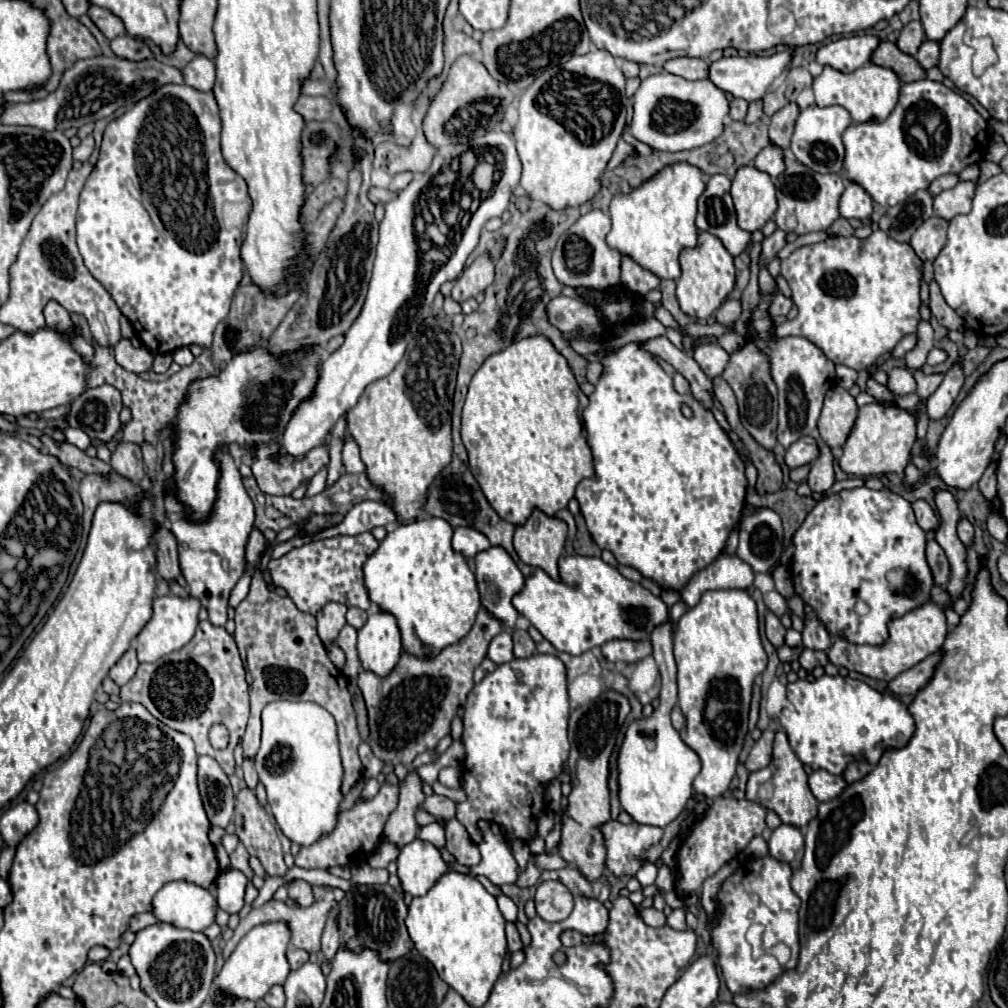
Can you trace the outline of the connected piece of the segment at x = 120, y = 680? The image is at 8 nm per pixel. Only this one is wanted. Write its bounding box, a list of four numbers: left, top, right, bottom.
[110,648,138,686]

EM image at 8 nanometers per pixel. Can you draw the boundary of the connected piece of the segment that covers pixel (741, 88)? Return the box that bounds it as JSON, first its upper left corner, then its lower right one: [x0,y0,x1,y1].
[710,48,792,102]

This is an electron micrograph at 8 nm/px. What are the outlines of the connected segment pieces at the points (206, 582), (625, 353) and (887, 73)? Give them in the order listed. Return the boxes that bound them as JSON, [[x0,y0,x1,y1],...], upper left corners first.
[[164,448,254,626],[576,342,746,590],[814,62,900,124]]

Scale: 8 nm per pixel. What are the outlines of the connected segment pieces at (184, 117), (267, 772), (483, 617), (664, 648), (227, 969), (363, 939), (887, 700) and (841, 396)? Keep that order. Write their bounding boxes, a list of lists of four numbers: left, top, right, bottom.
[[76,84,250,354],[254,700,342,846],[358,608,502,768],[618,622,700,828],[214,922,290,1002],[336,884,414,962],[780,674,914,776],[818,386,856,448]]

